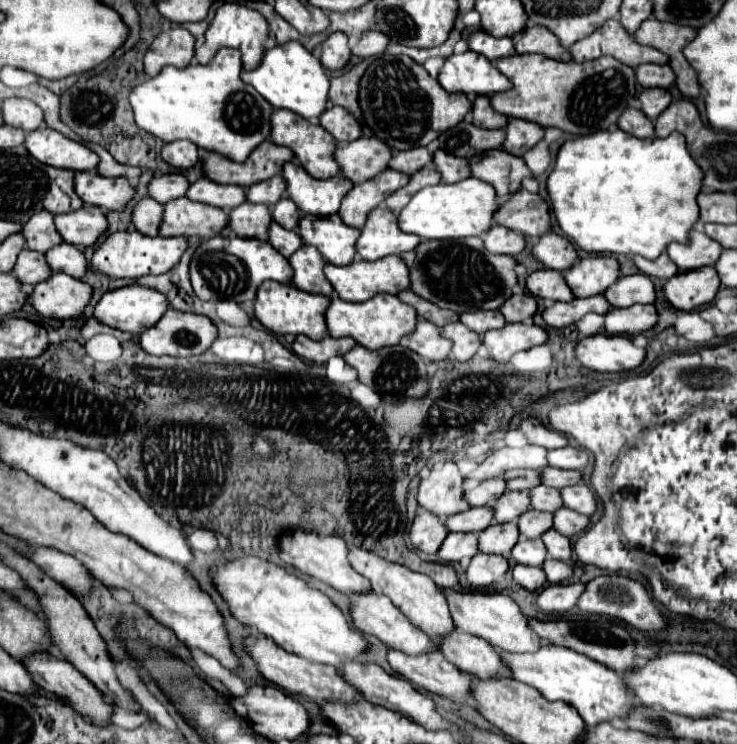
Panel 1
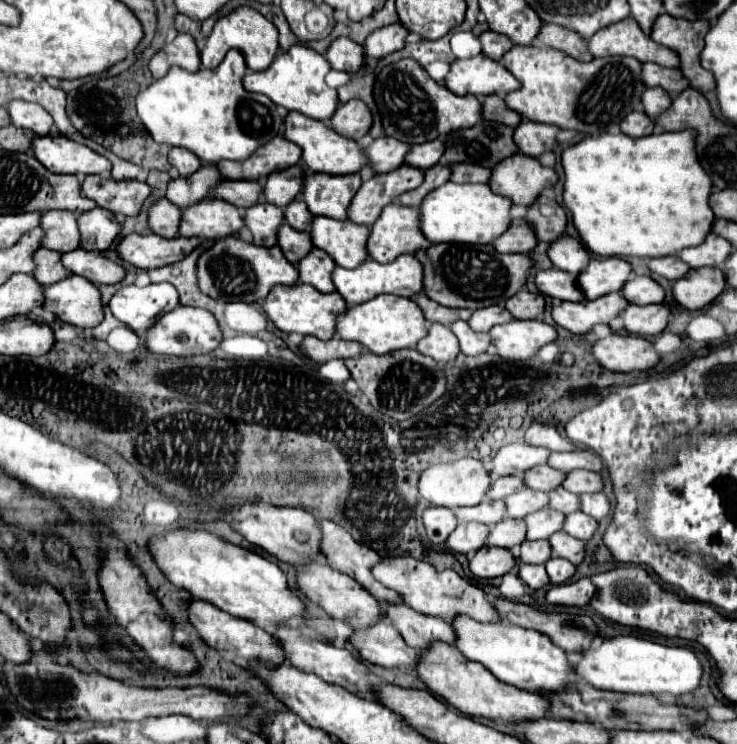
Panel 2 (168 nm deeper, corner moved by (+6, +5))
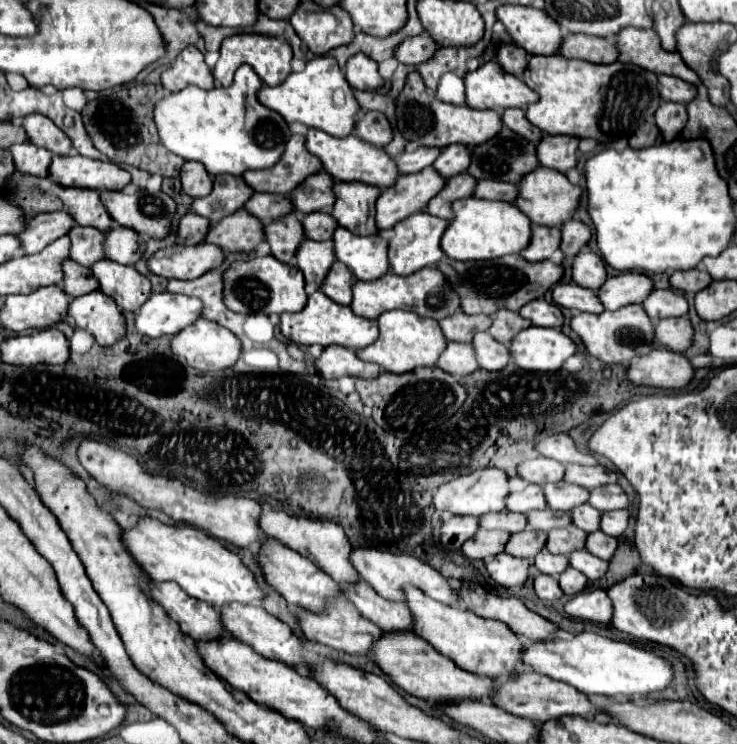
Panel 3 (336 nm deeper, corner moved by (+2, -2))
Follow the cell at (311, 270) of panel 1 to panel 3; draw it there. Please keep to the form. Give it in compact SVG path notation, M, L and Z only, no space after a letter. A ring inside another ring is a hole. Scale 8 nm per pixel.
M334 262L324 282L320 284L320 292L324 292L334 302L348 306L352 302L352 282L354 278L352 274L348 274L348 266L344 266L342 262Z

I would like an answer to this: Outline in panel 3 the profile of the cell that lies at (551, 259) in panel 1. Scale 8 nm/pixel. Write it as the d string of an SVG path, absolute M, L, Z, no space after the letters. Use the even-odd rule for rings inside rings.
M588 248L580 250L572 262L572 280L584 288L598 290L604 284L604 278L606 278L604 260Z

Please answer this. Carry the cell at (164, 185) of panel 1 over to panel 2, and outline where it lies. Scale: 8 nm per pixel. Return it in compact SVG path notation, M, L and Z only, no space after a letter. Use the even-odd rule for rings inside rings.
M206 165L200 171L196 171L192 177L178 177L172 179L166 191L166 197L176 203L178 207L190 207L196 205L212 195L208 195L208 187L212 187L212 183L220 183L220 179L224 179L218 173L216 165Z

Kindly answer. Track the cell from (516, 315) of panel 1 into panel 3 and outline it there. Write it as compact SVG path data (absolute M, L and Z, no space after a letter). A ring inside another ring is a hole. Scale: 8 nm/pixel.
M542 298L532 300L526 306L522 306L520 316L530 320L534 326L544 326L544 328L560 328L564 322L560 308Z

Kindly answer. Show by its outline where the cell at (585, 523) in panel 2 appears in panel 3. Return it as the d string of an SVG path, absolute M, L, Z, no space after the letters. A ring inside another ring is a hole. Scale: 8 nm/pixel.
M596 530L596 532L590 532L588 538L586 538L586 550L602 560L610 560L614 550L618 546L618 540L604 534L602 530Z

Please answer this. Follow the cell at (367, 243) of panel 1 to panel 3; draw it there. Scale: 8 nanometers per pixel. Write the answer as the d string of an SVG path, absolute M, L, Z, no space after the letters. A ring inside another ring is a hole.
M416 212L404 220L400 220L394 228L392 228L392 238L388 242L388 262L390 262L390 270L394 274L400 276L408 276L424 266L434 266L442 256L442 248L440 248L440 236L446 230L448 220L444 218L436 218L430 216L428 212Z

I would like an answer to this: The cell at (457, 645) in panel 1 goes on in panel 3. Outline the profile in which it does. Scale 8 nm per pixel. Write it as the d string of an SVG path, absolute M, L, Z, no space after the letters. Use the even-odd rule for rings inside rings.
M368 582L358 584L346 584L344 590L348 590L348 600L364 614L364 618L376 622L384 632L414 632L416 620L412 618L412 612L402 602L390 602L382 596L378 596Z

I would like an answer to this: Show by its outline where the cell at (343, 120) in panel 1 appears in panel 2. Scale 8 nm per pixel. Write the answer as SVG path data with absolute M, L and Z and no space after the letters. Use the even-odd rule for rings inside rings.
M348 101L340 105L328 125L344 137L360 141L372 127L372 113L362 101Z

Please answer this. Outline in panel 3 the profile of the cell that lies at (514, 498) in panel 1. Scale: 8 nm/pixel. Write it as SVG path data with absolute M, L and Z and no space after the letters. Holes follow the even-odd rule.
M544 508L544 510L530 510L526 512L526 520L528 520L528 526L534 528L534 530L552 530L556 526L570 526L570 518L568 518L568 512L562 512L562 510L550 510L550 508Z

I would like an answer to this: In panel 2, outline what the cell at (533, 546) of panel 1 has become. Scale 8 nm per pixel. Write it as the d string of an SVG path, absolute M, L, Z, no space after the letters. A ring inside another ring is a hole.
M524 541L520 561L522 563L546 563L552 557L552 547L548 541Z

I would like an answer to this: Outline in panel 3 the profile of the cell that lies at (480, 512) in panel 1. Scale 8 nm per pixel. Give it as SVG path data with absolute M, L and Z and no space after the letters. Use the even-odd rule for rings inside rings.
M494 512L494 514L484 514L480 520L480 528L486 530L506 530L506 532L520 532L526 528L526 518L524 514L516 514L516 512Z

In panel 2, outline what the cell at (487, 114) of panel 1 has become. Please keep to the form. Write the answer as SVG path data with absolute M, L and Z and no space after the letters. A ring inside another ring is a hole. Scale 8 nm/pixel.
M500 95L484 97L482 115L484 115L486 121L500 121L500 123L504 123L508 127L516 127L522 121L522 117L516 111L508 109L508 105L504 103L504 99Z

